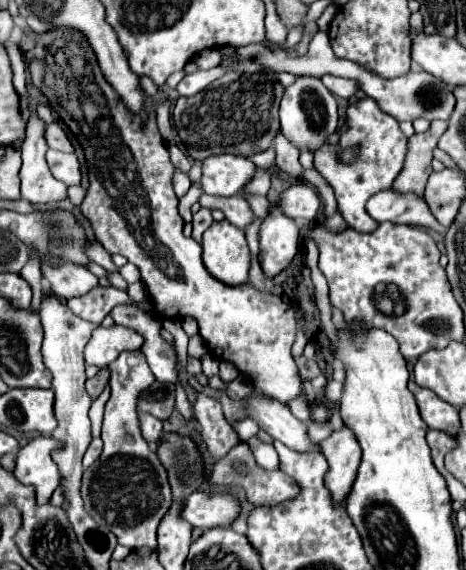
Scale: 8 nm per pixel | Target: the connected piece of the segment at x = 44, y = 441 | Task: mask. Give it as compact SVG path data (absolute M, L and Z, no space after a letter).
M40 435L24 445L16 455L16 479L24 485L36 487L38 503L50 499L52 491L60 485L60 471L52 459L52 451L62 445L48 435Z

